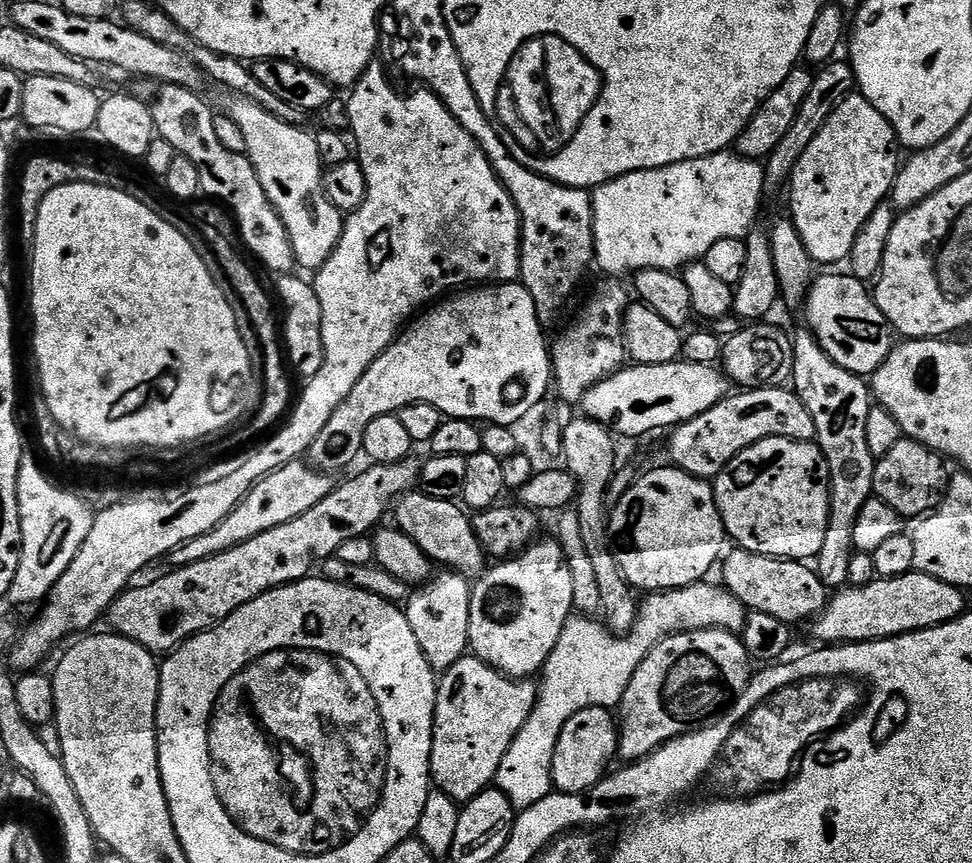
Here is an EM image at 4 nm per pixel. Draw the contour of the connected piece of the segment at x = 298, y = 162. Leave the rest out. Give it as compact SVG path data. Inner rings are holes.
M236 98L233 101L231 118L242 126L246 155L258 174L258 182L262 182L262 190L266 190L266 198L270 198L286 226L297 265L301 269L318 270L334 254L342 238L346 216L332 205L324 193L326 169L318 158L315 135L311 131L303 132L303 127L282 122L282 118L274 118L274 114L262 110L262 106L253 100Z

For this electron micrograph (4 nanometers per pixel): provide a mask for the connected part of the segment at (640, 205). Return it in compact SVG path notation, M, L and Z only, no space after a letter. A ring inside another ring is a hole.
M732 150L715 152L702 158L694 158L686 162L671 164L665 168L655 168L654 170L638 170L625 176L619 176L613 180L608 180L605 184L600 185L591 193L592 198L592 229L594 230L594 242L596 243L595 263L600 264L600 268L612 278L624 278L624 275L635 274L646 270L647 268L657 268L667 272L676 272L682 270L688 264L694 264L703 261L706 250L714 246L714 242L722 242L722 238L745 239L748 233L757 227L756 215L760 212L760 199L766 196L764 186L764 164L758 160L747 160L745 156L737 154Z

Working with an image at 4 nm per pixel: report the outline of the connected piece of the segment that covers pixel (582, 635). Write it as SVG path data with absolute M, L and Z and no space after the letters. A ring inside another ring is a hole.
M708 583L651 593L645 599L648 601L639 605L636 625L627 634L611 632L599 619L587 620L579 614L569 616L539 677L534 710L530 718L526 718L526 726L518 730L518 738L510 742L510 750L506 750L506 758L502 758L502 766L496 771L495 787L503 792L511 807L513 804L516 810L523 810L552 795L552 763L562 726L566 726L574 714L587 708L615 709L626 694L626 686L630 686L630 678L634 678L634 670L638 670L655 644L679 632L707 628L724 628L737 634L743 632L744 605L723 587L715 588Z

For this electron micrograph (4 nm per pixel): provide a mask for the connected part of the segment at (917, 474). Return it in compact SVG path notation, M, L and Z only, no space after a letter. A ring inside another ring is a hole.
M902 438L890 450L890 454L879 457L874 470L874 486L872 495L875 499L886 502L898 514L905 518L923 518L934 512L944 493L950 479L950 472L944 469L945 457L939 452L931 452L927 446L917 440Z

